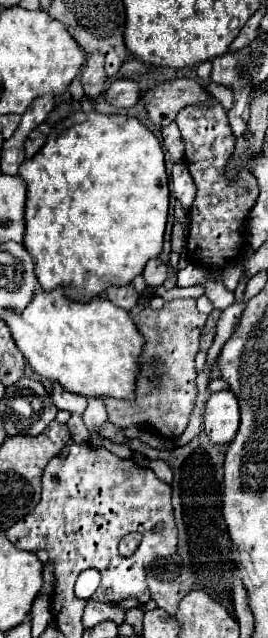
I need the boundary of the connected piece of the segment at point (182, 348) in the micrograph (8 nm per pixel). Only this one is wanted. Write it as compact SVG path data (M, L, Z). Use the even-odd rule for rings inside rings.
M173 299L159 311L143 309L139 313L137 327L145 337L145 349L139 361L137 393L135 401L105 399L105 407L113 423L121 427L149 423L167 439L177 439L185 431L197 401L195 355L199 353L199 339L205 321L207 315L197 311L195 299Z

